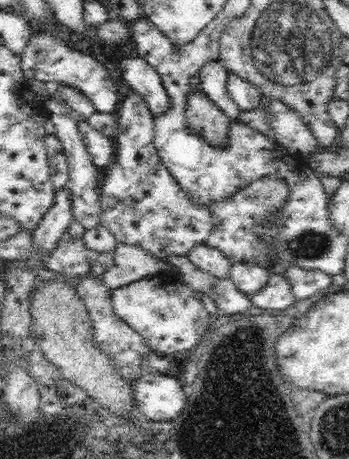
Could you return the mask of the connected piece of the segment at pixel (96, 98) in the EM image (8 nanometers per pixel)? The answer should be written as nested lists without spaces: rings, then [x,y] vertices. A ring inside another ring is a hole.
[[[47,32],[30,37],[28,45],[22,51],[21,68],[25,77],[31,82],[38,79],[49,86],[66,84],[76,87],[90,99],[96,111],[100,113],[113,113],[122,101],[118,87],[110,77],[106,66],[104,67],[90,54],[83,54],[79,49],[74,49],[56,33]]]

